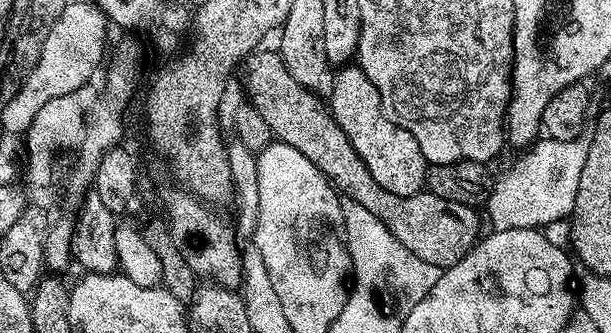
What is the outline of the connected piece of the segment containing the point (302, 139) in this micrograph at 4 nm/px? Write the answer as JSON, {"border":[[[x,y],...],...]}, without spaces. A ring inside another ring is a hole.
{"border":[[[259,49],[245,59],[244,94],[249,105],[264,116],[264,124],[268,124],[271,135],[277,141],[292,144],[296,152],[304,152],[339,195],[356,200],[356,204],[372,212],[372,216],[380,220],[404,248],[424,263],[436,264],[442,269],[458,263],[479,237],[480,224],[475,207],[456,204],[456,200],[444,200],[444,196],[429,192],[396,196],[396,192],[380,188],[380,184],[372,180],[368,168],[364,168],[360,156],[356,156],[356,150],[348,144],[348,138],[330,114],[329,105],[323,99],[321,102],[311,87],[296,84],[288,68],[284,68],[284,60],[277,49],[266,49]]]}

